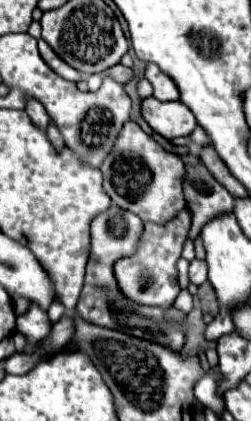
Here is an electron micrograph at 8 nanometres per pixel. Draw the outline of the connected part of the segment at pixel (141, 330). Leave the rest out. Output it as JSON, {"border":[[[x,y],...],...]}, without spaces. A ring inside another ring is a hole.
{"border":[[[111,205],[105,213],[101,213],[93,219],[93,225],[91,225],[91,255],[89,255],[87,273],[85,273],[85,285],[81,289],[81,295],[79,295],[79,301],[77,301],[77,307],[75,307],[75,315],[79,315],[87,323],[107,327],[107,329],[115,329],[115,331],[121,331],[121,333],[129,333],[129,335],[141,337],[141,339],[151,339],[151,341],[157,341],[159,345],[181,351],[185,337],[175,325],[171,325],[163,319],[163,309],[137,305],[137,303],[125,299],[121,295],[117,283],[115,283],[113,263],[119,257],[135,253],[141,235],[143,235],[141,219],[135,213],[129,213],[129,211],[125,211],[117,205]]]}

